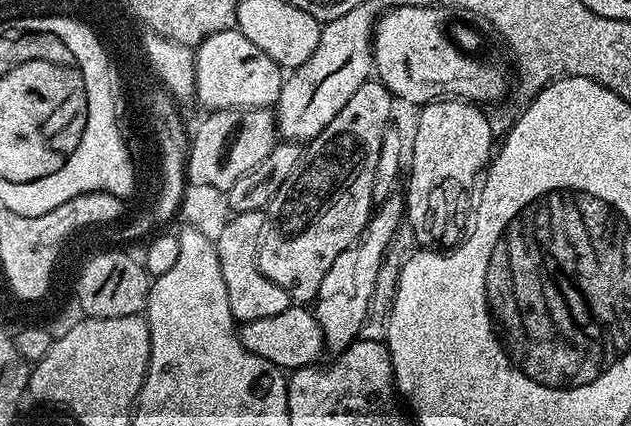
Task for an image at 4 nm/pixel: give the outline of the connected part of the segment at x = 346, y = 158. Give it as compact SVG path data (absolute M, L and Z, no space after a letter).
M369 81L362 84L354 97L342 105L342 113L338 113L338 117L334 117L334 121L330 121L330 125L326 125L318 137L307 140L298 165L290 177L286 177L282 189L278 189L266 208L264 234L260 237L260 251L256 260L260 272L274 281L274 285L286 289L289 300L297 304L308 305L315 300L322 285L322 277L326 277L326 269L334 265L334 257L338 257L360 238L362 229L372 217L374 173L378 169L382 137L390 127L393 100L394 96L384 88L383 83Z

